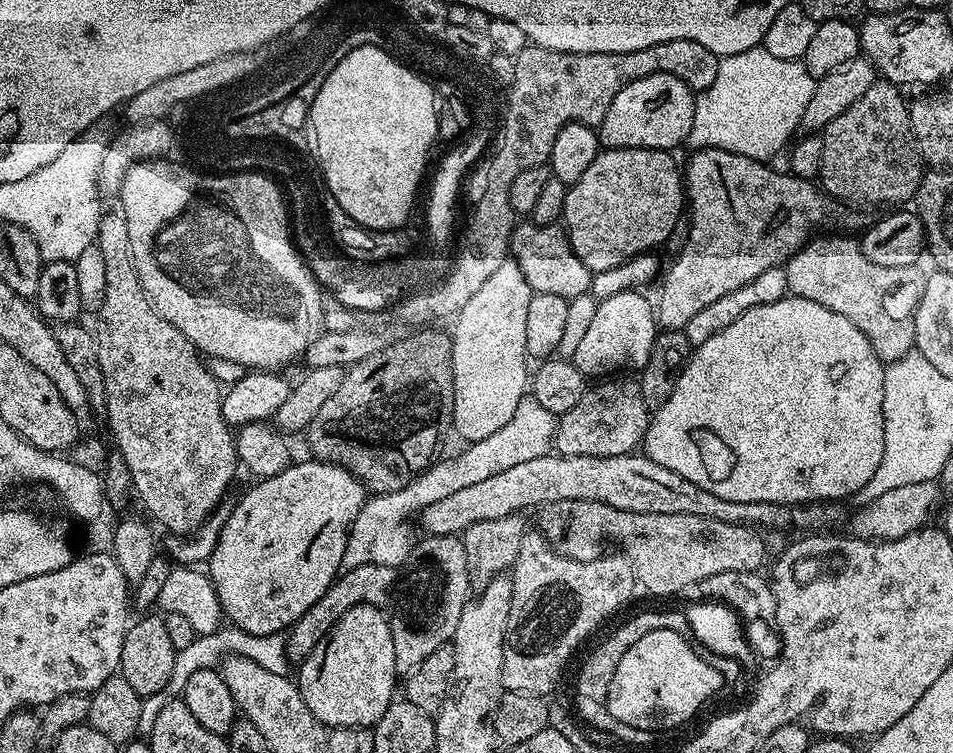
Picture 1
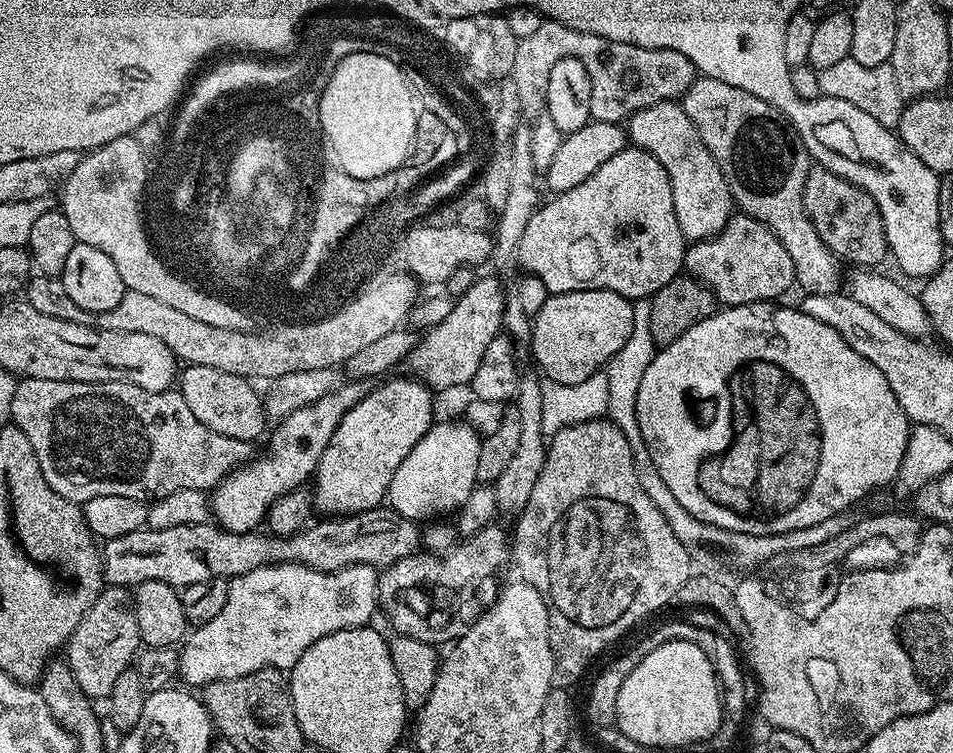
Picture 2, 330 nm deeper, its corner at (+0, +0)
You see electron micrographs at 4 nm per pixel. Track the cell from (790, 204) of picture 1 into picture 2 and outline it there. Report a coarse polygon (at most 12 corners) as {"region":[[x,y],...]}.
{"region":[[683,103],[628,117],[635,147],[666,170],[685,241],[734,214],[718,162]]}

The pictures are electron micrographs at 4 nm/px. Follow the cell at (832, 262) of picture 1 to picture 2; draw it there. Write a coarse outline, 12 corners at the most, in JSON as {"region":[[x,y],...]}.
{"region":[[697,77],[682,103],[733,205],[808,294],[842,261],[804,209],[814,161],[783,114]]}

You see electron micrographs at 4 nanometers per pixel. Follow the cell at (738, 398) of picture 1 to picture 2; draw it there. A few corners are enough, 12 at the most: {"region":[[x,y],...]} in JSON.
{"region":[[771,300],[638,389],[694,518],[782,534],[899,477],[910,421],[838,330]]}

